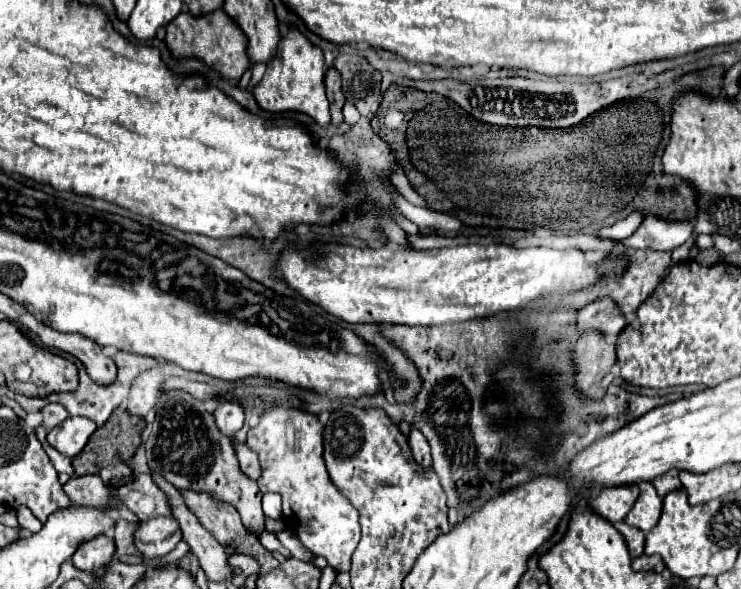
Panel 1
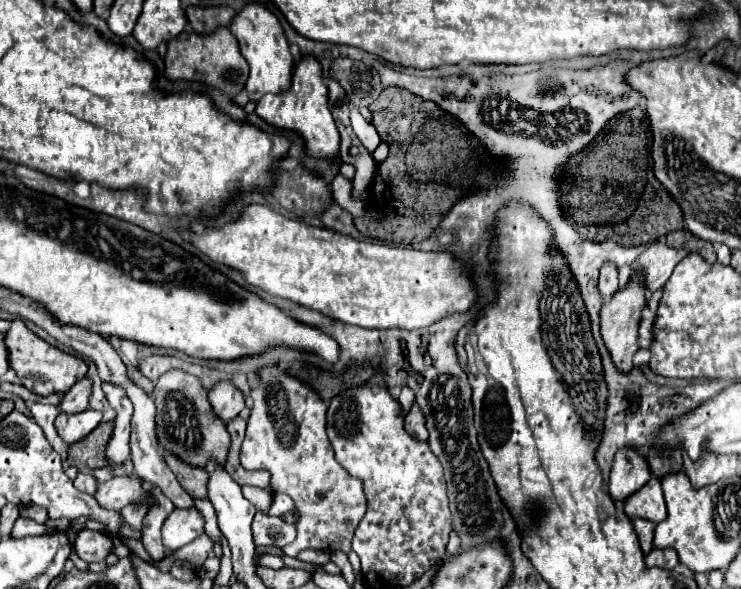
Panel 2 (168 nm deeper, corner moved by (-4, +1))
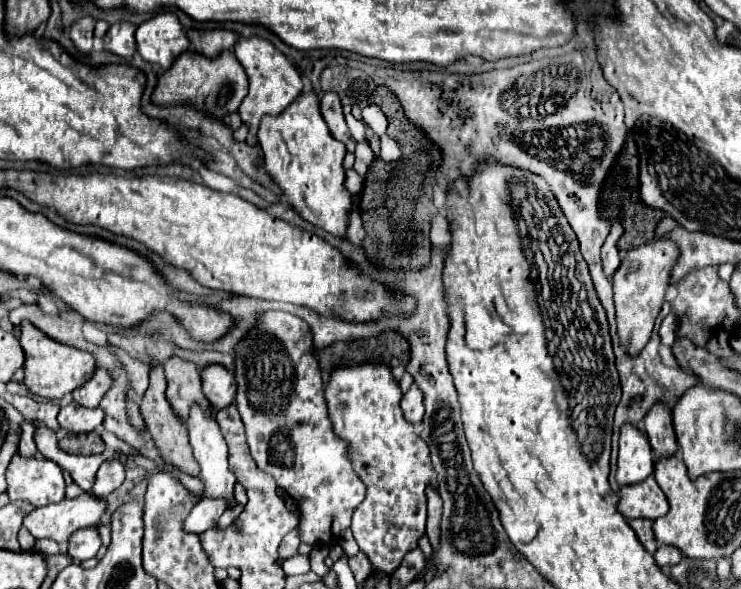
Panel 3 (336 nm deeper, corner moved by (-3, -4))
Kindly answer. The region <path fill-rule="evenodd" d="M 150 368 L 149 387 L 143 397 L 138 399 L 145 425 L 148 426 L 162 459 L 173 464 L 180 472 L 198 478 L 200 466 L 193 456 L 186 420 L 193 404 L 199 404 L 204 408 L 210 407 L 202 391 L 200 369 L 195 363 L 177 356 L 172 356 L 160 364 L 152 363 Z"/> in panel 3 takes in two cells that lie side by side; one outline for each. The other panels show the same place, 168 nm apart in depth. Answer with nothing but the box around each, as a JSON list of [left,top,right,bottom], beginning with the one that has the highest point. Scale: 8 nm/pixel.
[[163,356,210,420],[139,364,200,478]]

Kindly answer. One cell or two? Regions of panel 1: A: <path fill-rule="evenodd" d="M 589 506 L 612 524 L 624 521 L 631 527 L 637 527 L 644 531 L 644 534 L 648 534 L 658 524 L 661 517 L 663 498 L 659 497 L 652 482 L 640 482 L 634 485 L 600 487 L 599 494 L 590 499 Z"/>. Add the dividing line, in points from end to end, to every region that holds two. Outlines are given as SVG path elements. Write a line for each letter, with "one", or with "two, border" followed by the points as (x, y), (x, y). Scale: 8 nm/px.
A: two, border (639, 484), (638, 494), (623, 520)

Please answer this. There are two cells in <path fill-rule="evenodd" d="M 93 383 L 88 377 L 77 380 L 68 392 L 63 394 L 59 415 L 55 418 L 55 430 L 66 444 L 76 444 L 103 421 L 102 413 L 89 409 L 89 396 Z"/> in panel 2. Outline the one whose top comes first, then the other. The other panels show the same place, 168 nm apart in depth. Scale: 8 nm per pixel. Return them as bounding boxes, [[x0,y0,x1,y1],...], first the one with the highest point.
[[59,377,93,416],[55,409,103,444]]

